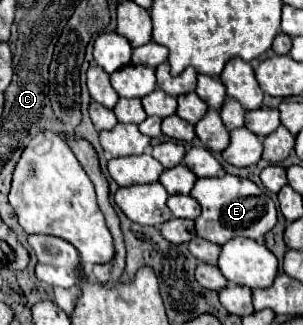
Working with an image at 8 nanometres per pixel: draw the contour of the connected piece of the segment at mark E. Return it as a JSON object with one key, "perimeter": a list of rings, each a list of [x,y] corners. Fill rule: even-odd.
{"perimeter":[[[222,173],[218,177],[202,177],[196,179],[190,193],[202,207],[200,217],[196,219],[196,235],[212,241],[216,245],[224,245],[234,237],[248,237],[262,241],[264,235],[276,225],[276,205],[274,201],[252,181]]]}

